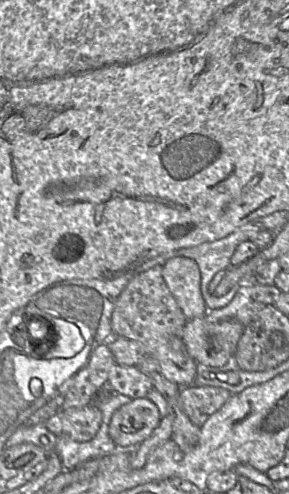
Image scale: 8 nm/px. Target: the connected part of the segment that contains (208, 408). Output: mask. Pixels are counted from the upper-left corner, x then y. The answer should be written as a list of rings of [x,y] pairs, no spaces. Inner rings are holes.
[[[191,385],[181,387],[180,391],[182,410],[198,427],[201,427],[231,396],[230,391],[213,386]]]

